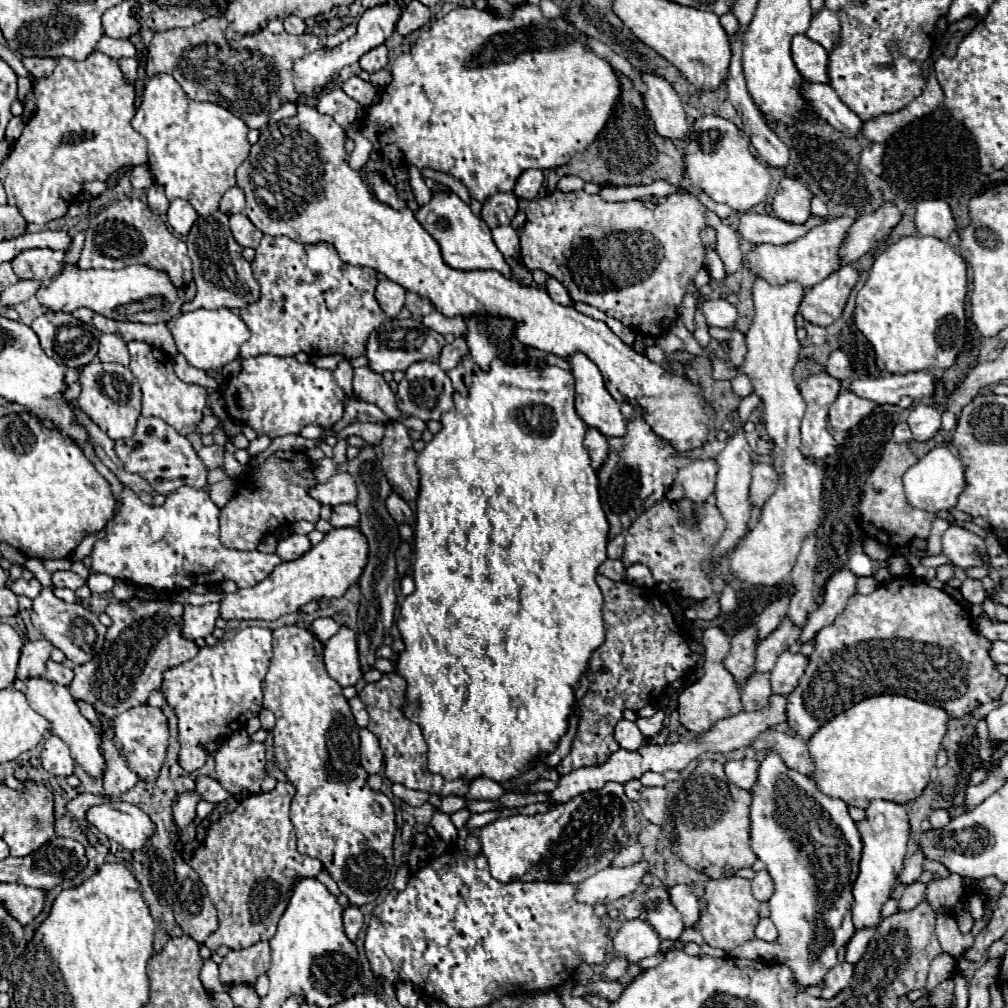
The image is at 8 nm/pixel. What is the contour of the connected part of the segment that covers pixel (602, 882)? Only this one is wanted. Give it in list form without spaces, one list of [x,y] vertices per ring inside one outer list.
[[[638,862],[628,868],[608,866],[576,886],[576,902],[584,902],[590,906],[610,904],[634,892],[646,872],[650,872],[646,862]]]

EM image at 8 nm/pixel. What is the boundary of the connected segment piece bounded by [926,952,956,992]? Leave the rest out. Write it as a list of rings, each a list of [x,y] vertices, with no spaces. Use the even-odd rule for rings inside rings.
[[[942,952],[940,956],[936,956],[936,960],[932,960],[930,972],[928,972],[928,984],[926,984],[928,992],[932,992],[940,982],[944,982],[946,978],[950,978],[952,972],[954,972],[954,968],[956,968],[956,958],[954,956],[950,956],[946,952]]]

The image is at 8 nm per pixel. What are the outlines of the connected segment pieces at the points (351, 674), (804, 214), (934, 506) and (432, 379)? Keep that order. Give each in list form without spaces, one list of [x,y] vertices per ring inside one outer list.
[[[342,626],[338,634],[324,642],[324,664],[328,676],[336,680],[342,688],[354,686],[362,678],[356,634],[348,626]]]
[[[784,178],[780,180],[776,196],[772,200],[774,216],[790,224],[806,224],[810,218],[810,200],[812,192],[804,180]]]
[[[946,438],[944,444],[932,448],[924,458],[920,458],[912,468],[906,470],[904,492],[912,508],[920,508],[926,512],[938,512],[938,510],[950,510],[952,506],[956,506],[960,492],[966,488],[966,480],[964,480],[964,466],[950,452],[948,444],[950,444],[950,438]]]
[[[416,362],[404,372],[404,378],[398,382],[396,402],[402,416],[414,416],[428,422],[428,420],[440,420],[440,416],[452,408],[452,394],[454,394],[452,382],[438,364]]]

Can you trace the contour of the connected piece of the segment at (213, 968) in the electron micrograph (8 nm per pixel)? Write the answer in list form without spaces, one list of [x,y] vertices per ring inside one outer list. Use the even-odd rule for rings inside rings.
[[[206,960],[204,968],[200,972],[200,980],[208,992],[228,992],[228,984],[220,984],[218,976],[218,964],[214,960]]]

